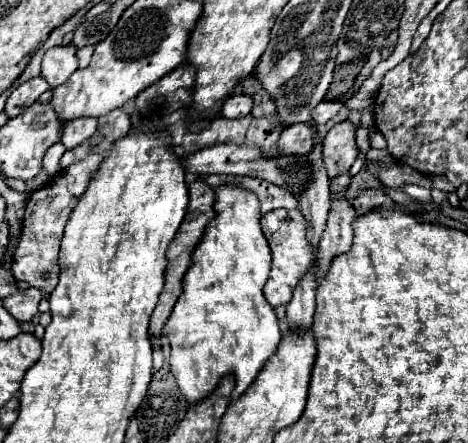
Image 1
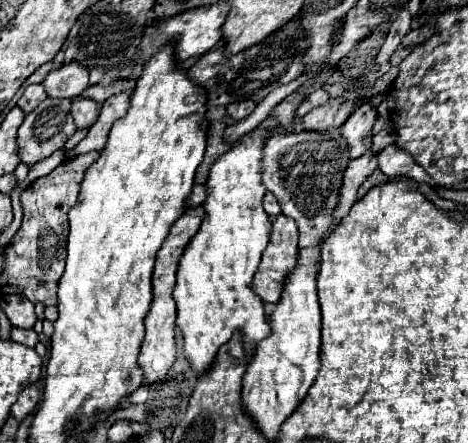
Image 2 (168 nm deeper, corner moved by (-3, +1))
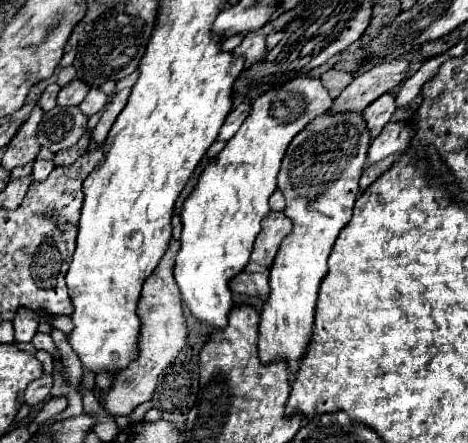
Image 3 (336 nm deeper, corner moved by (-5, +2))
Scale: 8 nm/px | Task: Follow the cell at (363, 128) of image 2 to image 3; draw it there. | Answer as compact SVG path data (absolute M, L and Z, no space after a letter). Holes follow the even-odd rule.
M383 94L379 96L373 104L369 104L365 108L365 122L369 124L369 132L371 132L371 138L379 136L379 132L383 130L383 126L391 120L393 112L397 110L397 104L395 104L395 94Z

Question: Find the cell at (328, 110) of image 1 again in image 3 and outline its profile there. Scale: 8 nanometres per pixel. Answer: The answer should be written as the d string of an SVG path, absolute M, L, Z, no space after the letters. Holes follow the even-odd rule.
M299 76L281 88L269 90L255 98L251 102L251 112L247 120L241 124L237 134L225 144L225 148L219 152L215 160L211 160L199 180L193 192L187 196L183 210L181 210L181 250L175 260L175 282L181 288L181 296L185 306L193 312L193 316L211 328L225 328L227 314L231 312L231 290L229 280L239 274L253 250L253 242L257 234L261 232L261 220L269 214L269 196L277 188L277 174L281 168L281 160L285 156L285 150L289 148L293 136L301 132L309 122L313 122L319 114L325 114L331 110L331 96L321 84L319 78L311 76Z

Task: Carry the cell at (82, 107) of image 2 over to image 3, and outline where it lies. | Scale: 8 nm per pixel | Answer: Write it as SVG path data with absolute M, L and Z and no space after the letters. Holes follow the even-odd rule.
M91 88L89 94L85 96L85 100L79 104L79 108L81 108L83 114L93 116L93 114L97 114L97 112L107 104L107 98L109 98L109 96L107 96L105 92L101 92L99 88Z

